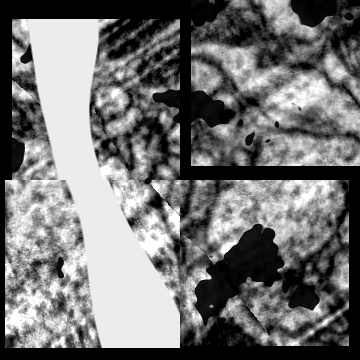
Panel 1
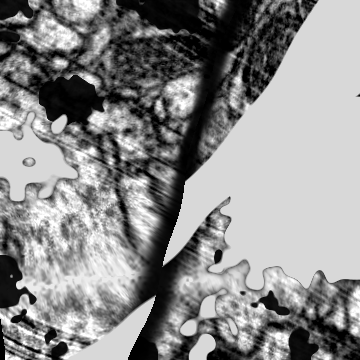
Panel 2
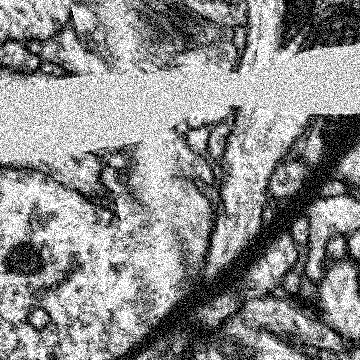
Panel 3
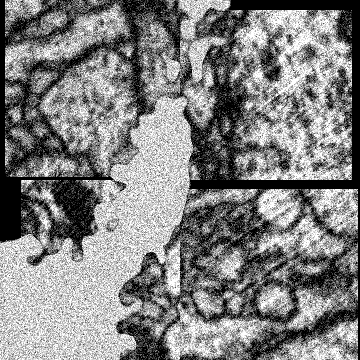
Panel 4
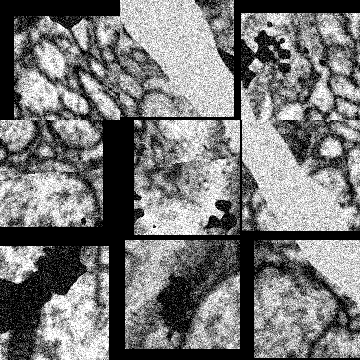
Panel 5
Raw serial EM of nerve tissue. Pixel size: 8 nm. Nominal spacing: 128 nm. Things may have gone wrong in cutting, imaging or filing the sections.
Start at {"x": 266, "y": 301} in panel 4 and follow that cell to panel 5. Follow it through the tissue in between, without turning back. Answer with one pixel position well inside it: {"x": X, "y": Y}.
{"x": 17, "y": 127}

